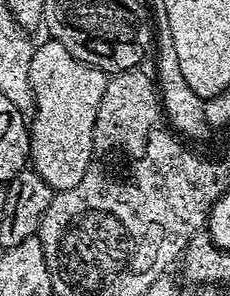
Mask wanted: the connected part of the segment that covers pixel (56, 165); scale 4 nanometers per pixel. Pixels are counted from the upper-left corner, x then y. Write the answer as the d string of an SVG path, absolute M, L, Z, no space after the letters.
M49 38L46 44L38 43L31 58L29 83L33 86L35 107L29 124L29 158L32 171L38 172L53 188L54 193L71 190L83 182L83 174L90 171L89 159L95 156L93 151L93 131L99 102L103 102L103 90L107 79L101 69L76 60L59 41Z

